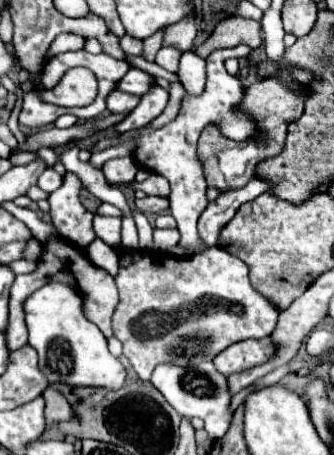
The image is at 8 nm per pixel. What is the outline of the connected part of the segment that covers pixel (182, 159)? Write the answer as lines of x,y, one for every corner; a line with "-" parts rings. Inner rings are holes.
217,50
207,56
207,86
199,96
191,96
191,94
183,96
181,108
179,108
179,114
175,116
175,120
165,124
163,128
145,126
145,128
133,130
133,132
123,132
121,138
109,138
109,146
119,146
123,142
135,142
133,156
139,162
139,166
145,170
151,170
155,174
161,174
169,180
169,184
171,184
171,194
169,194
171,214
177,220
177,230
181,234
179,246
191,250
193,254
209,250
209,246
205,246
205,242
201,242
201,236
197,234
197,218
207,206
207,196
205,196
207,184
205,184
203,168
201,168
201,164
197,160
197,152
195,152
201,130
207,124
217,124
221,128
221,132
225,136
231,136
233,140
257,138
255,122
247,114
237,110
237,106
243,98
243,86
237,76
227,74
227,70
223,66
225,60
227,60
227,50

